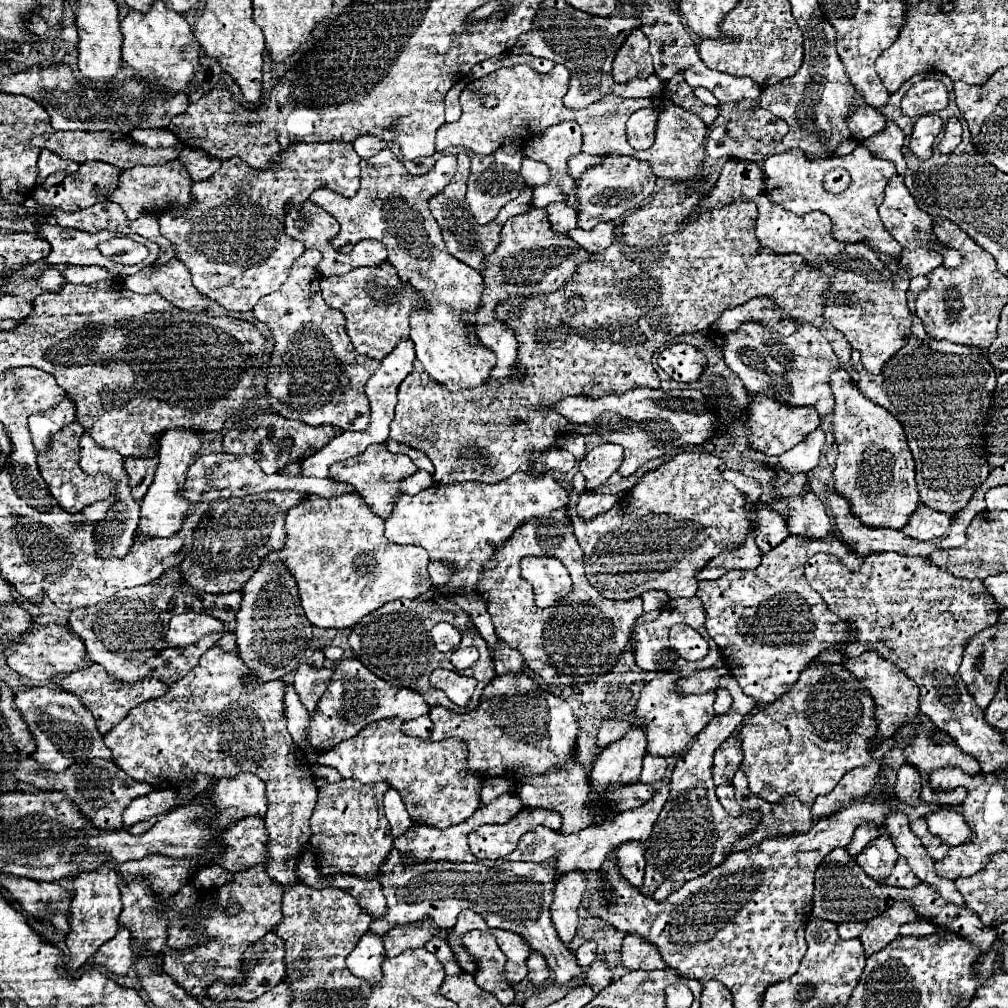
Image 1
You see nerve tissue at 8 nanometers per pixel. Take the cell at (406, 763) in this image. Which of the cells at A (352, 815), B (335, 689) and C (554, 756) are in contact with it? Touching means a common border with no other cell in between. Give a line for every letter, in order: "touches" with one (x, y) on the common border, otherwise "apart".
A: touches (368, 783)
B: touches (360, 731)
C: touches (466, 757)

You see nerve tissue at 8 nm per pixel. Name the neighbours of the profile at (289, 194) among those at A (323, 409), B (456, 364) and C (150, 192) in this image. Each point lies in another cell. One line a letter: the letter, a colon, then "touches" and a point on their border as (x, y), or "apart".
A: touches (280, 285)
B: touches (340, 193)
C: touches (186, 207)

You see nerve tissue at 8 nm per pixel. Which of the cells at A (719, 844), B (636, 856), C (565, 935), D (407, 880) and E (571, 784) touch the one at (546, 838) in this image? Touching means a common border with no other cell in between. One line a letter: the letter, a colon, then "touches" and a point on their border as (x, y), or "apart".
A: touches (660, 813)
B: touches (630, 840)
C: touches (574, 870)
D: touches (533, 861)
E: touches (575, 832)

